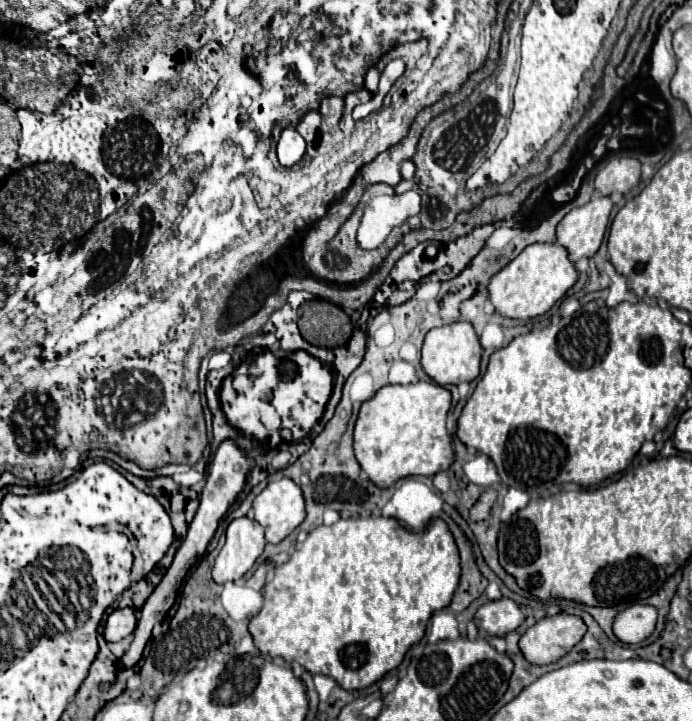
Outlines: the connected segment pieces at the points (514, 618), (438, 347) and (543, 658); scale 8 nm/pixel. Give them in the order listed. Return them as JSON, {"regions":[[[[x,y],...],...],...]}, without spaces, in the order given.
{"regions":[[[[502,597],[496,601],[484,603],[478,609],[474,621],[480,631],[486,631],[488,635],[504,637],[506,633],[510,633],[522,625],[524,613],[516,601]]],[[[456,321],[432,329],[422,347],[422,367],[438,385],[458,385],[462,381],[474,381],[480,375],[482,345],[474,327],[466,321]]],[[[558,613],[540,619],[520,637],[520,649],[534,665],[548,665],[564,657],[586,633],[578,615]]]]}

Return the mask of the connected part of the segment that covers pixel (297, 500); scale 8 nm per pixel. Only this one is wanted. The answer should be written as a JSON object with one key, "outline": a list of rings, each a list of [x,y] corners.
{"outline":[[[288,477],[270,481],[266,489],[254,499],[254,515],[266,531],[266,541],[280,543],[306,517],[302,489]]]}

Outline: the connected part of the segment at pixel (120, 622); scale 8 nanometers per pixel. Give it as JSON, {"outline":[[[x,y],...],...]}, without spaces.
{"outline":[[[124,607],[120,611],[110,613],[102,635],[104,635],[106,643],[116,643],[116,641],[122,641],[124,637],[132,635],[132,629],[136,629],[136,611],[132,607]]]}

